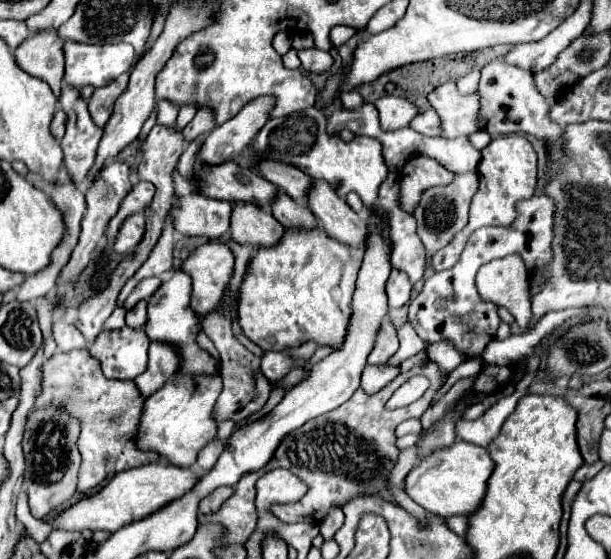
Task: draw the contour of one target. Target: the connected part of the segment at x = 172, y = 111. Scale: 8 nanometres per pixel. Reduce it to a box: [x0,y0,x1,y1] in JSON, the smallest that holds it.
[156,99,178,125]

